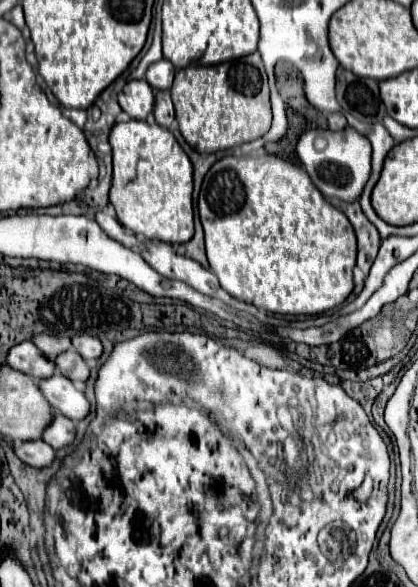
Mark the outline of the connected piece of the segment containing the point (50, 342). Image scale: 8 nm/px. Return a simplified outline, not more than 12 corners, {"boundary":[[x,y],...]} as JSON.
{"boundary":[[39,334],[35,346],[47,356],[55,358],[71,350],[71,338],[57,338]]}

